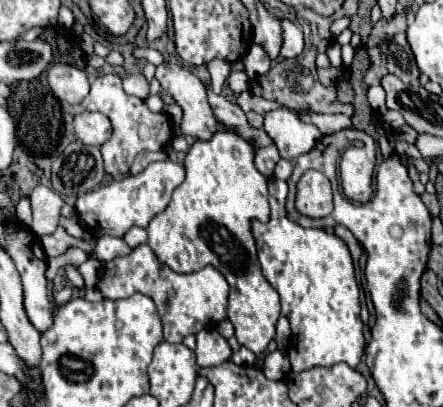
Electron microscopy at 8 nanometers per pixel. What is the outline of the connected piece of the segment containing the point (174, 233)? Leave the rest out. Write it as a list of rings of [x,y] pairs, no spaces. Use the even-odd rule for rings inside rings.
[[[218,130],[208,140],[196,140],[184,158],[186,180],[174,190],[170,204],[150,222],[148,230],[148,246],[154,250],[160,262],[170,266],[174,272],[194,272],[204,268],[206,264],[214,266],[224,274],[230,284],[230,300],[228,300],[228,320],[234,324],[236,338],[242,346],[260,356],[268,342],[274,338],[276,320],[280,316],[280,300],[278,292],[264,278],[258,258],[256,244],[250,232],[250,220],[258,218],[262,222],[268,220],[268,180],[254,166],[254,150],[252,146],[240,138],[236,132]]]

